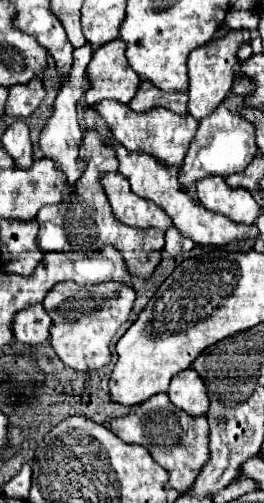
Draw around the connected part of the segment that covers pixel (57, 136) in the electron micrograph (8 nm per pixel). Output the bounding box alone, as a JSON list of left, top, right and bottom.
[41,44,93,184]

